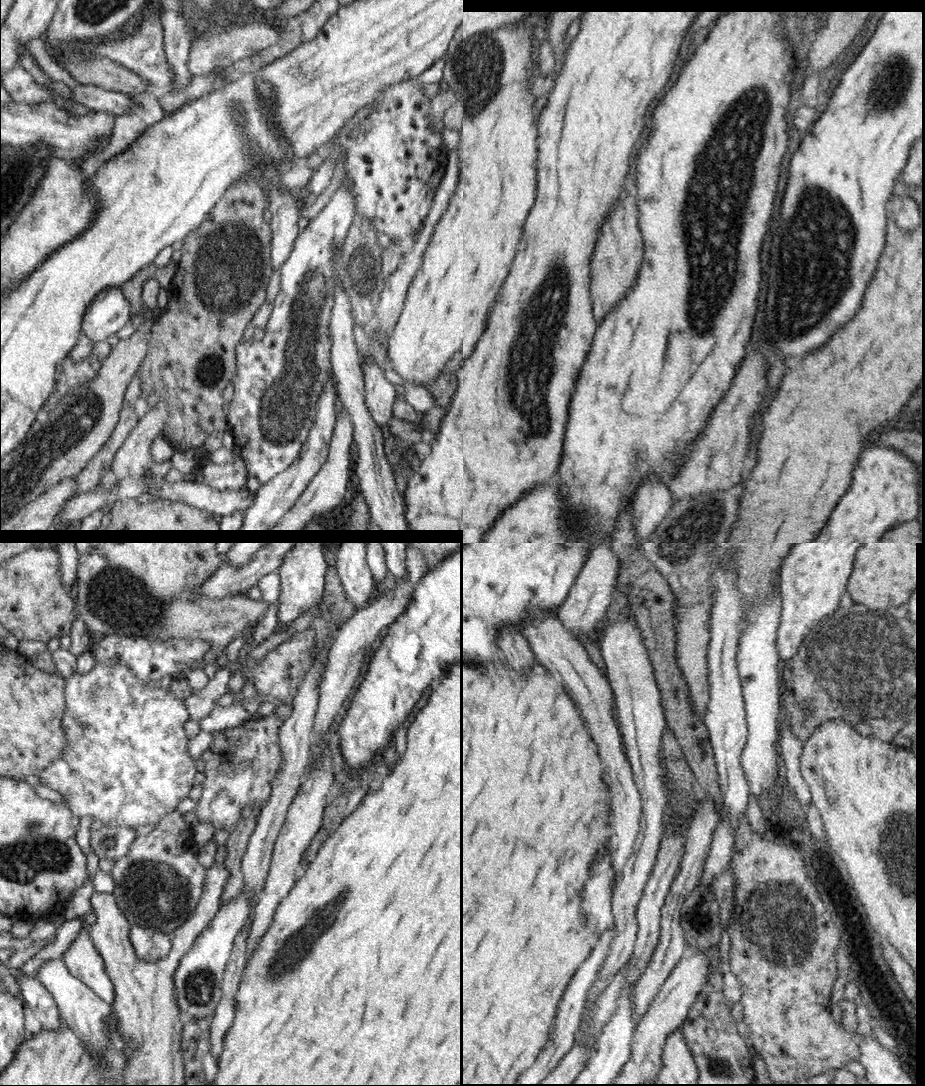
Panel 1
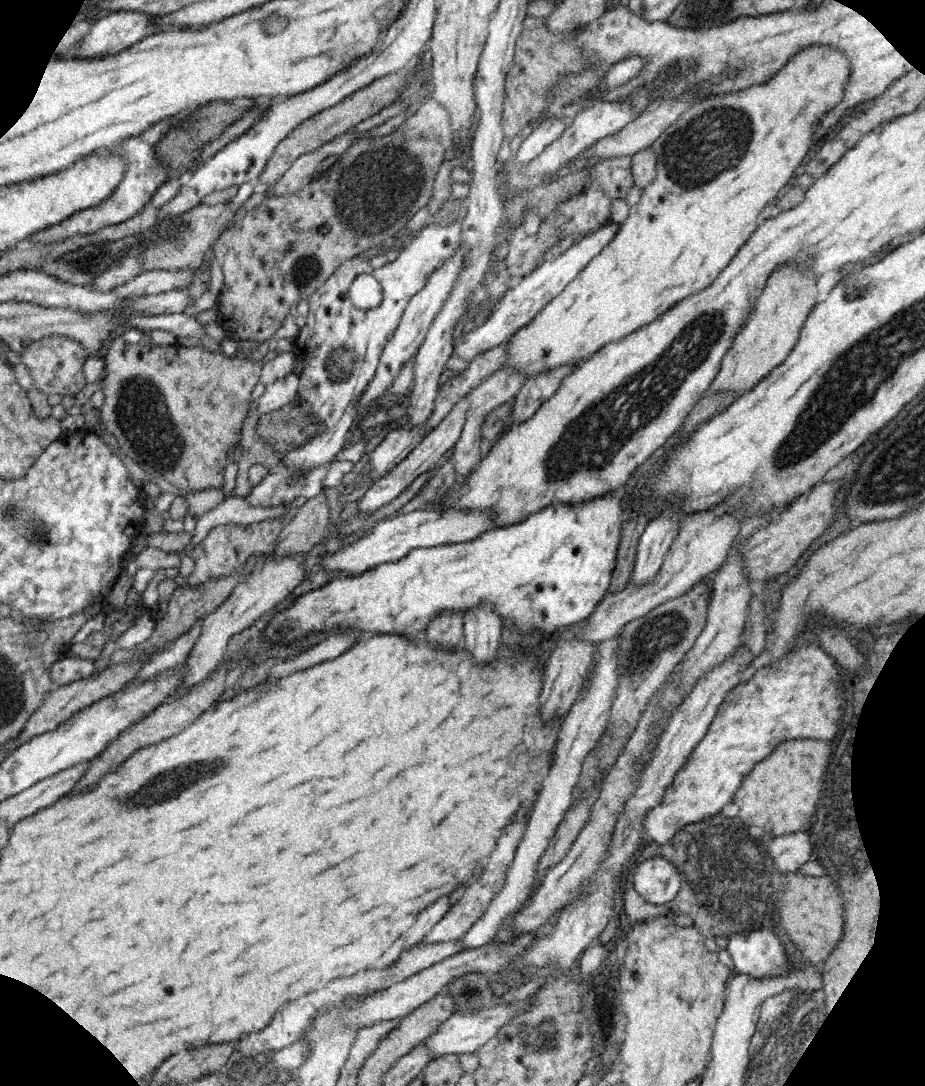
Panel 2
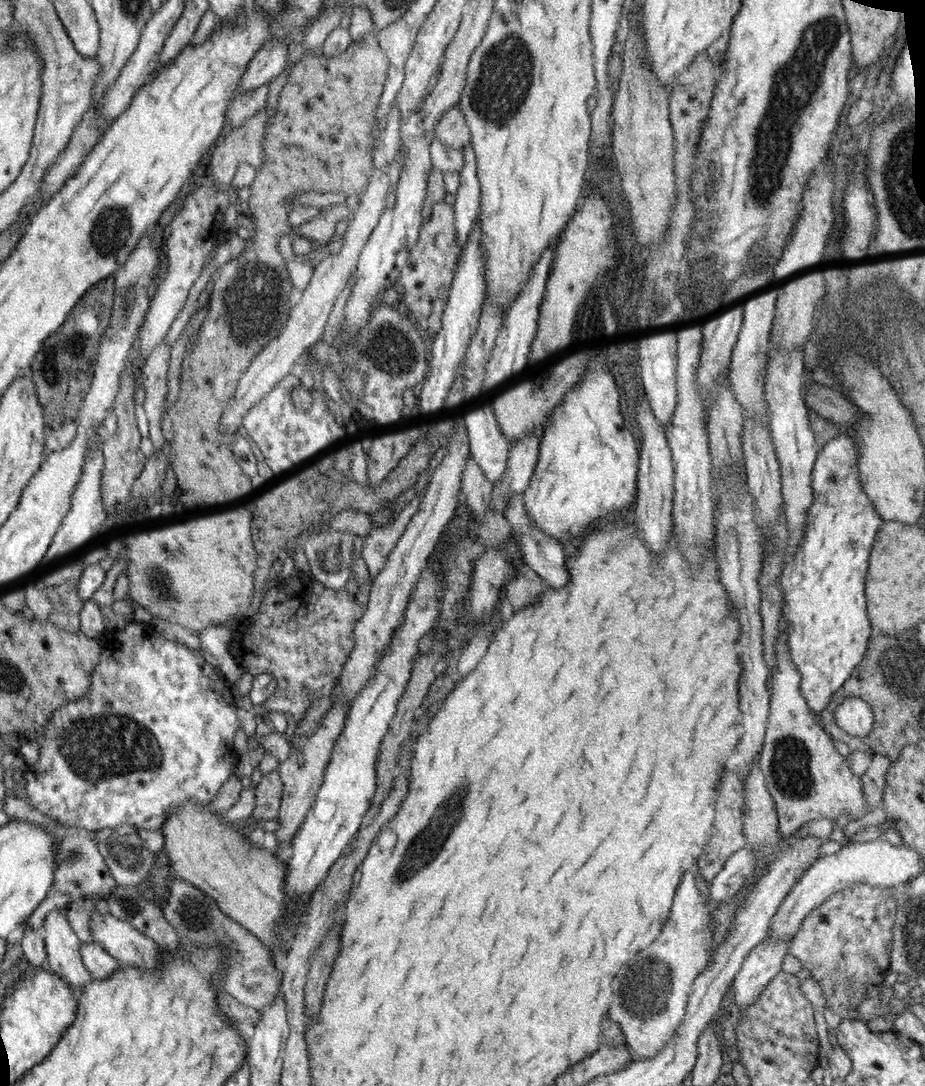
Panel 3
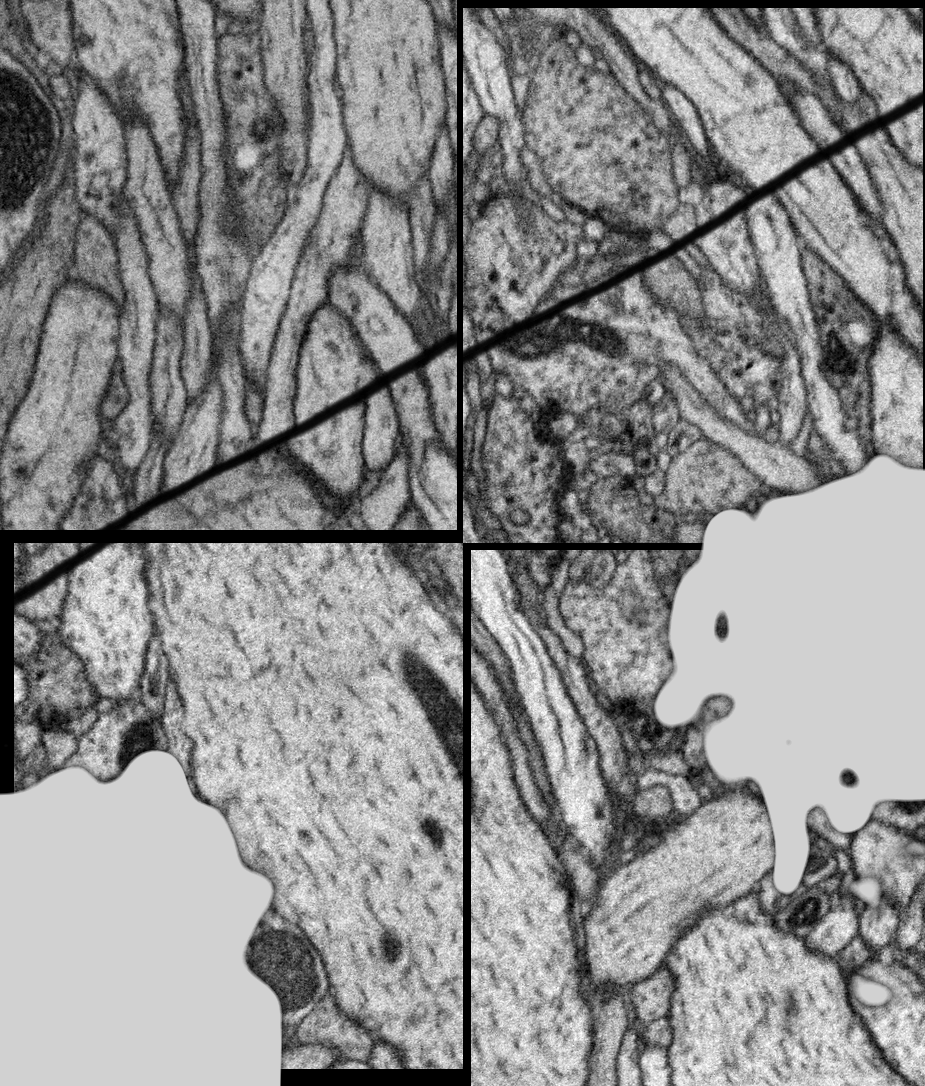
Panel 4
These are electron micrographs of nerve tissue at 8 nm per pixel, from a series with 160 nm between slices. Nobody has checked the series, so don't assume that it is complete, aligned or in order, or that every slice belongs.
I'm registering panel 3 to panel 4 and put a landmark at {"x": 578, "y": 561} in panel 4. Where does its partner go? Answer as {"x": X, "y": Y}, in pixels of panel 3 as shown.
{"x": 345, "y": 552}

